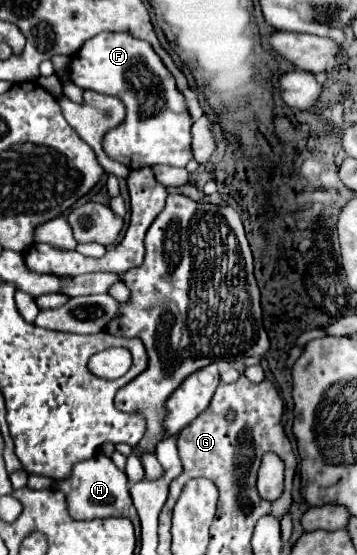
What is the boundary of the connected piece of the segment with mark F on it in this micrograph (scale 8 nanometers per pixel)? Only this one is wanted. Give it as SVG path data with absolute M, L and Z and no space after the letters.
M128 31L98 33L88 39L84 47L70 59L70 81L84 91L118 97L126 105L126 119L104 135L104 153L126 165L128 169L172 165L186 167L194 159L192 151L192 117L184 95L180 95L172 73L164 67L162 59L152 51L148 41L136 39Z

